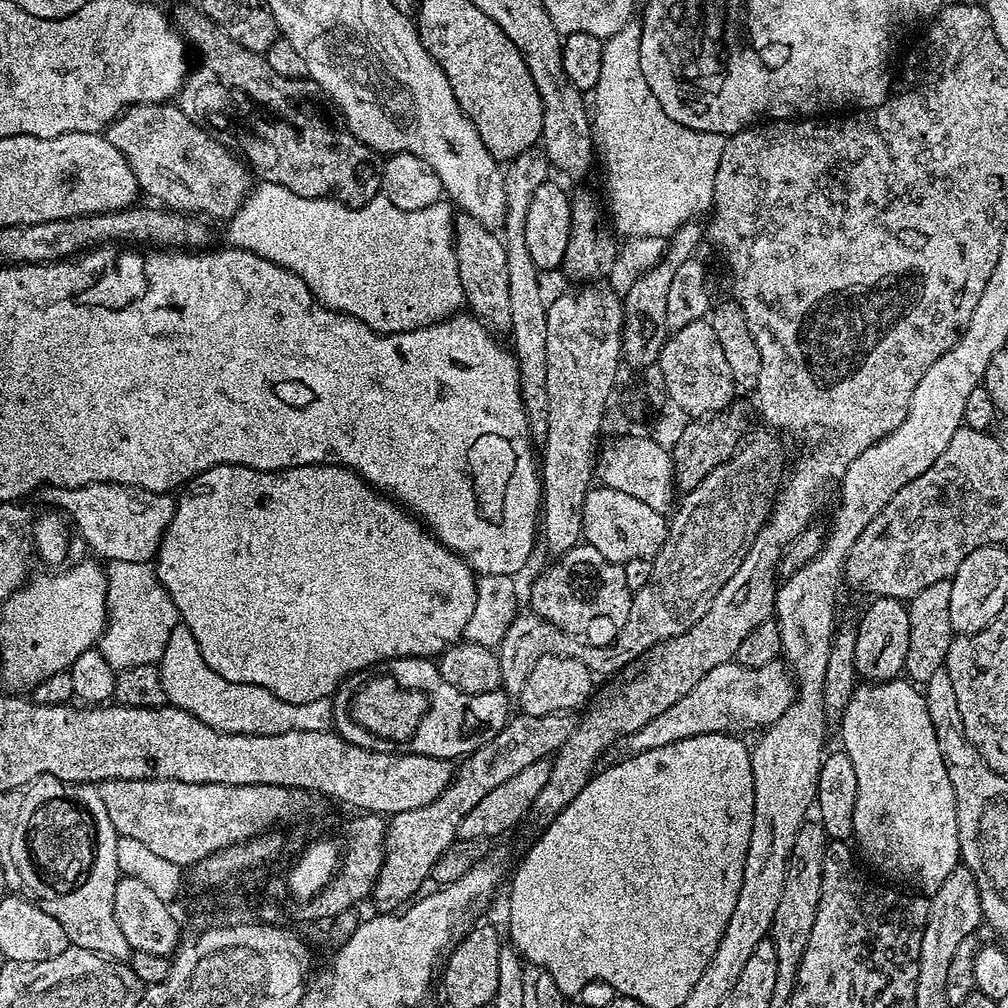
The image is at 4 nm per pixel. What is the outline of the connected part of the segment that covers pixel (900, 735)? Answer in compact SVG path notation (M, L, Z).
M904 678L886 680L879 686L858 686L848 697L838 727L844 743L842 751L850 758L858 777L852 834L858 852L860 847L859 855L864 855L886 879L905 884L900 886L913 893L936 892L961 863L961 858L954 786L950 786L950 774L946 774L946 762L942 762L942 750L938 750L938 734L934 734L934 722L930 722L923 691Z

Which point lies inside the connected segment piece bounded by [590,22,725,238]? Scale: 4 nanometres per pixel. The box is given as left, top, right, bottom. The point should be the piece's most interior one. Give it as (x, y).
(661, 174)

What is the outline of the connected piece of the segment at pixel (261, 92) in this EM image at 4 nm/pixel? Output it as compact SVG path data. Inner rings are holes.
M188 4L182 5L177 10L176 16L174 15L174 24L195 56L188 79L180 87L178 107L197 122L203 121L202 118L205 116L209 124L207 127L217 133L232 132L231 143L235 151L247 161L251 171L261 181L286 186L302 198L319 200L335 198L339 203L347 204L350 208L361 208L366 202L381 195L381 153L365 146L358 137L353 136L343 127L340 129L327 124L316 113L315 106L310 101L304 100L311 92L317 91L313 80L282 78L282 74L277 74L261 53L251 52L238 46L238 42L234 42L230 34L226 34L226 30L219 28L199 7L191 8Z

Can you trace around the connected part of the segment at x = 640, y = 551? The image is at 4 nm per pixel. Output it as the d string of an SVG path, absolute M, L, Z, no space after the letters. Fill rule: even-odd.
M589 487L580 513L583 539L612 563L623 565L634 562L634 558L651 560L668 540L669 517L630 494L622 494L622 490Z

